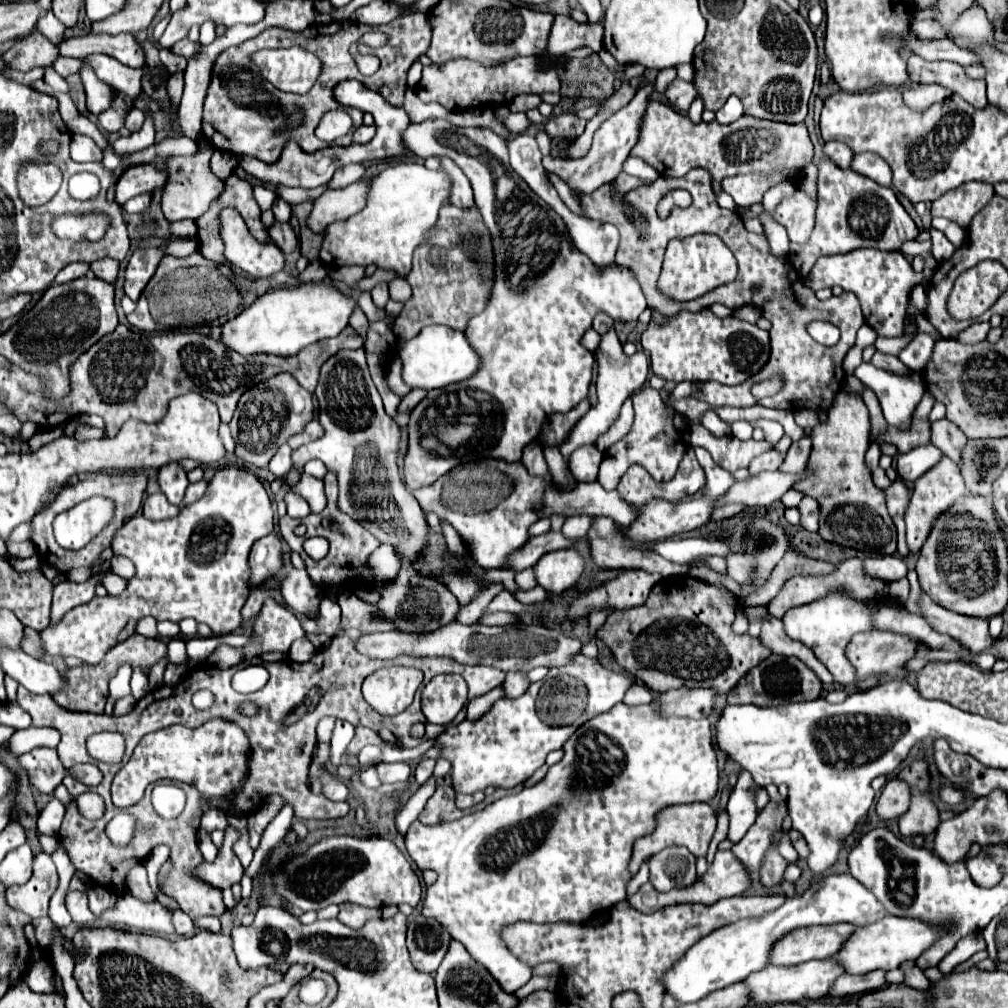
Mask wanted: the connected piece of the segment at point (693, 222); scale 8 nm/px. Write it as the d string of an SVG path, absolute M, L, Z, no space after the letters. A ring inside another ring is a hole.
M692 169L688 175L682 179L674 177L658 177L650 187L638 187L634 191L628 191L624 195L616 195L614 183L606 183L594 193L576 193L574 195L582 207L582 211L598 221L612 223L620 229L620 247L616 253L616 265L630 269L636 277L638 283L642 285L642 291L646 295L648 307L652 311L652 321L662 325L668 317L676 315L682 309L682 303L666 301L664 295L658 293L656 281L660 275L662 267L662 257L666 251L666 245L674 237L688 237L694 233L716 233L734 253L738 259L738 277L714 291L718 295L718 303L730 307L730 309L740 309L744 305L756 305L762 309L762 317L766 317L772 323L772 335L770 335L770 359L768 363L750 379L746 379L740 385L728 387L716 381L710 383L692 383L691 395L698 401L704 401L714 407L750 407L750 405L764 405L764 407L774 407L774 409L786 409L786 411L796 411L796 409L830 409L834 395L840 391L842 381L844 381L844 371L842 371L842 359L848 353L848 349L856 341L856 331L864 325L864 315L858 303L858 297L854 293L842 293L840 297L830 297L828 301L818 301L812 289L806 289L802 285L802 277L798 277L794 265L790 265L788 257L774 257L770 253L770 245L766 235L756 235L748 233L742 225L742 217L736 211L728 211L718 207L714 199L714 191L710 185L710 175L704 169ZM672 189L686 189L692 195L692 205L682 211L674 211L668 219L660 219L656 215L656 205L658 201ZM754 285L760 285L760 291L752 291ZM810 321L828 321L834 323L840 329L840 341L832 347L824 347L816 343L808 331L806 325ZM774 375L782 375L786 379L784 387L780 393L772 399L756 401L754 395L750 393L752 389L752 379L764 381Z

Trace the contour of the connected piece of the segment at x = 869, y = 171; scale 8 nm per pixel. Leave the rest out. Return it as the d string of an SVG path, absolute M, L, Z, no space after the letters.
M862 153L856 155L854 161L850 163L850 169L854 169L856 173L870 177L872 181L880 183L880 185L890 185L892 183L892 173L890 167L886 165L886 161L882 161L882 157L878 157L876 153Z

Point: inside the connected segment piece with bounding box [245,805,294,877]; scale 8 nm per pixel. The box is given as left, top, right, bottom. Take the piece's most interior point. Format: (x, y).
(276, 830)

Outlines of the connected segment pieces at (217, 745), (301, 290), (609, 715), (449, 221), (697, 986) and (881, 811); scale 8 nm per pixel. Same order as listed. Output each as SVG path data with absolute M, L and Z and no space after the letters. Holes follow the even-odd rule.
M212 719L198 729L170 725L166 729L146 734L135 747L130 761L118 771L112 781L112 803L130 807L138 803L144 789L158 779L178 779L196 785L204 797L232 797L238 793L248 767L248 737L246 733L222 719Z
M304 283L296 289L274 289L258 297L238 317L222 325L220 341L240 355L272 353L290 357L310 343L336 337L350 319L356 301L326 283Z
M624 703L614 705L614 709L586 721L582 727L578 727L578 731L566 741L564 745L564 757L560 763L552 765L546 773L546 777L542 781L538 781L534 787L526 787L516 795L508 795L502 797L490 805L486 805L486 809L482 811L474 811L458 821L450 821L450 823L438 823L438 825L422 825L420 821L414 821L406 833L406 849L410 853L410 857L414 859L418 869L434 869L438 873L438 879L434 885L430 885L426 889L426 897L422 903L422 915L436 919L450 935L452 939L460 941L468 953L488 969L488 973L494 977L494 981L498 981L498 985L502 985L502 991L506 993L514 993L516 989L520 989L522 985L526 985L532 977L532 969L528 965L522 965L504 945L504 941L500 941L500 927L508 925L508 923L516 923L516 921L534 921L534 923L552 923L552 921L572 921L572 923L582 923L588 917L592 917L598 911L610 909L616 903L626 899L626 885L632 879L632 873L628 871L628 863L632 857L632 843L634 839L650 833L656 825L656 813L660 809L664 809L666 805L676 805L676 803L694 803L694 801L712 801L714 795L718 791L718 763L716 763L716 749L714 749L714 739L712 739L712 729L708 719L686 719L686 717L660 717L656 713L656 705L640 705L640 707L628 707ZM588 731L600 731L606 737L610 737L622 751L624 751L624 763L618 767L608 763L606 767L606 759L602 759L602 751L596 751L596 761L594 761L594 751L590 751L590 747L586 745L586 733Z
M448 203L440 209L438 225L430 229L428 243L418 245L414 267L406 277L412 285L412 297L394 321L394 333L400 341L414 337L426 325L446 325L450 329L466 331L470 317L478 315L490 299L494 285L494 253L490 231L482 221L478 209L458 209Z
M830 875L822 881L812 883L804 895L794 895L780 909L760 917L760 919L742 919L732 925L726 925L696 945L692 945L676 965L672 965L664 977L664 993L674 997L678 1003L700 1001L712 991L724 989L732 983L744 981L750 973L764 969L768 965L770 949L776 939L784 937L788 931L804 925L830 925L830 923L850 923L850 925L868 925L886 915L882 903L852 875Z
M890 779L876 803L876 815L880 821L890 821L906 813L910 807L910 789L898 779Z

